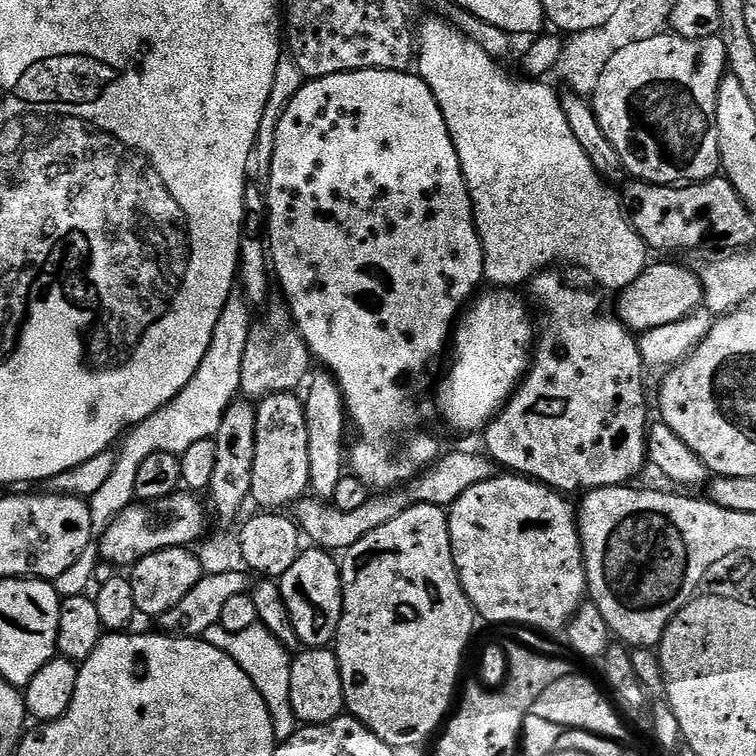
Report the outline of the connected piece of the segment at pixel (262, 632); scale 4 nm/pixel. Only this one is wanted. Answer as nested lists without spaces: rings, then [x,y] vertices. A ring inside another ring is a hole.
[[[259,622],[238,632],[231,632],[220,623],[215,624],[206,630],[206,634],[202,638],[210,642],[211,645],[218,646],[242,666],[242,670],[245,670],[247,676],[254,682],[255,688],[259,690],[263,701],[266,702],[267,709],[270,710],[277,743],[281,744],[289,740],[298,727],[298,721],[292,708],[292,700],[290,700],[292,658],[289,651]]]

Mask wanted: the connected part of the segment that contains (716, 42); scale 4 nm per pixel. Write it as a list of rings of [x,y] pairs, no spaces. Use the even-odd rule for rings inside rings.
[[[661,34],[623,47],[611,58],[590,103],[602,134],[613,144],[629,177],[645,184],[683,186],[713,179],[721,171],[718,90],[727,68],[728,45],[719,35],[695,40]]]

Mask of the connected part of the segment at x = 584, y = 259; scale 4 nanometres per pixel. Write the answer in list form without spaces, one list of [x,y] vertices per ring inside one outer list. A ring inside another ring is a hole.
[[[432,14],[430,16],[429,20],[424,20],[421,24],[418,24],[418,68],[420,64],[418,75],[421,80],[426,82],[426,86],[430,86],[430,90],[442,110],[446,126],[450,130],[454,150],[458,154],[460,169],[472,199],[472,219],[476,221],[476,232],[480,236],[480,245],[484,247],[485,281],[500,290],[520,286],[516,284],[527,285],[537,272],[551,269],[561,260],[564,264],[577,264],[578,267],[585,268],[604,288],[616,288],[615,290],[628,288],[639,279],[650,263],[648,243],[636,232],[631,219],[626,215],[625,205],[622,203],[617,189],[605,183],[591,164],[586,150],[578,144],[573,131],[570,130],[566,114],[563,113],[561,97],[558,92],[555,92],[550,85],[544,84],[548,82],[541,82],[536,78],[519,78],[520,80],[515,80],[504,69],[505,65],[501,61],[495,60],[490,54],[486,54],[486,50],[482,50],[482,46],[478,46],[478,42],[471,40],[439,15]]]

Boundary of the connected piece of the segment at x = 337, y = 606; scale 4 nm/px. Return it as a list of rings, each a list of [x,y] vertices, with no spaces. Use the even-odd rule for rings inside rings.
[[[317,546],[309,548],[309,552],[304,550],[299,553],[293,565],[279,577],[278,583],[299,643],[304,648],[327,648],[336,639],[344,609],[341,565],[331,551]]]

